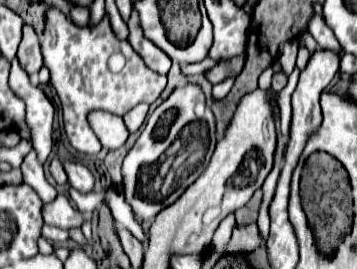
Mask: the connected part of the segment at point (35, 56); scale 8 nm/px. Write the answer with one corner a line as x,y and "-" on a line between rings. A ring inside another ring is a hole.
23,25
23,41
19,45
17,57
21,61
21,67
29,75
37,73
43,65
43,55
41,55
41,49
39,49
39,37
37,37
37,33
31,25

